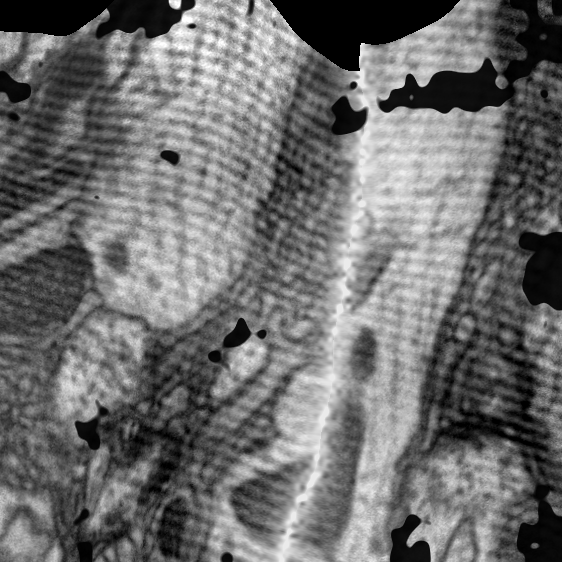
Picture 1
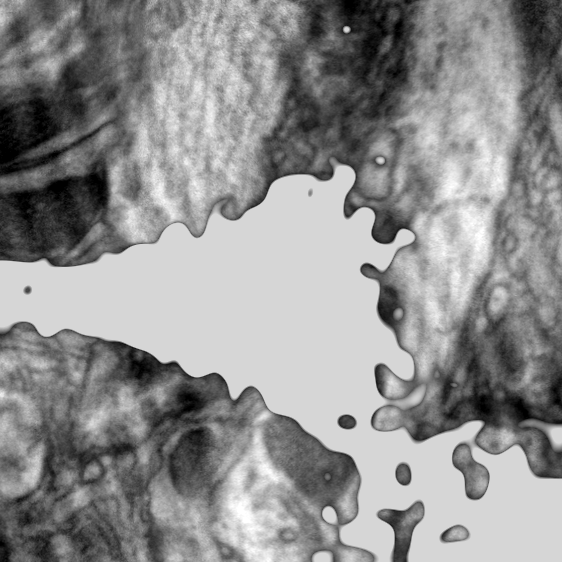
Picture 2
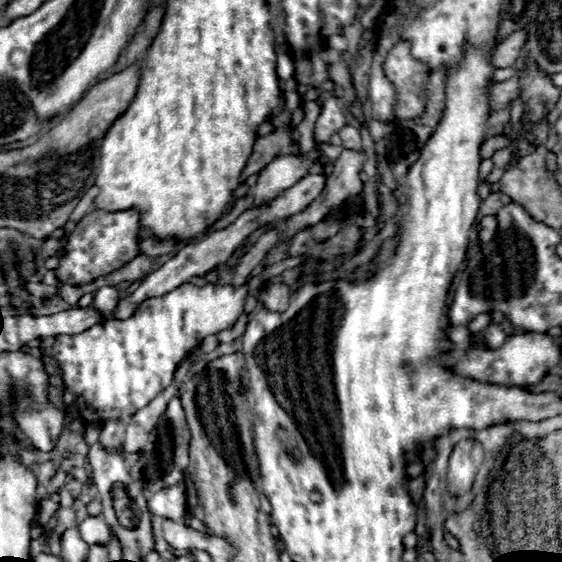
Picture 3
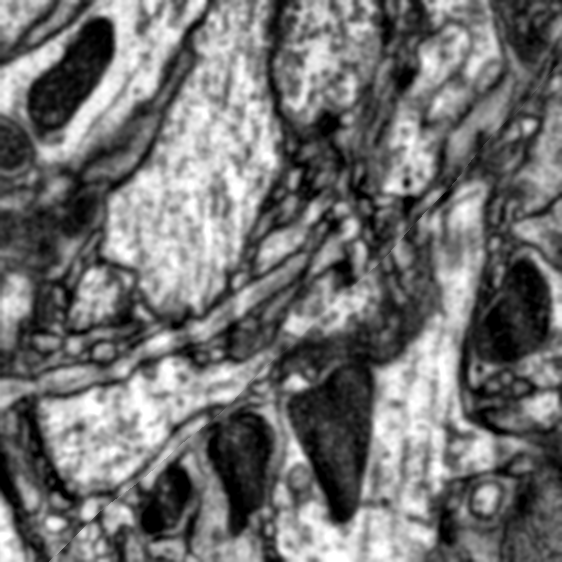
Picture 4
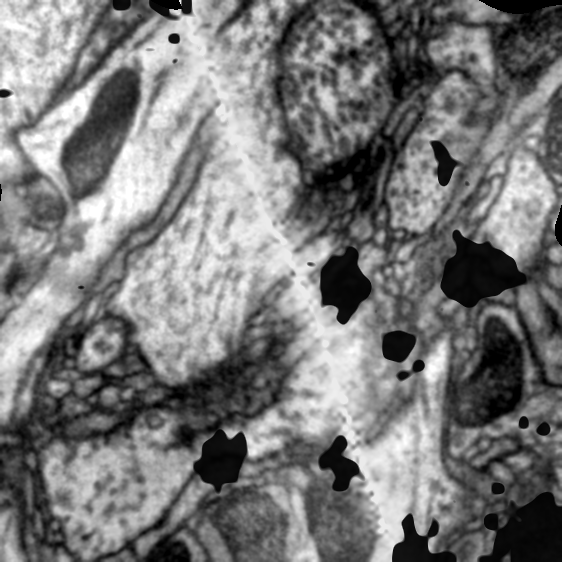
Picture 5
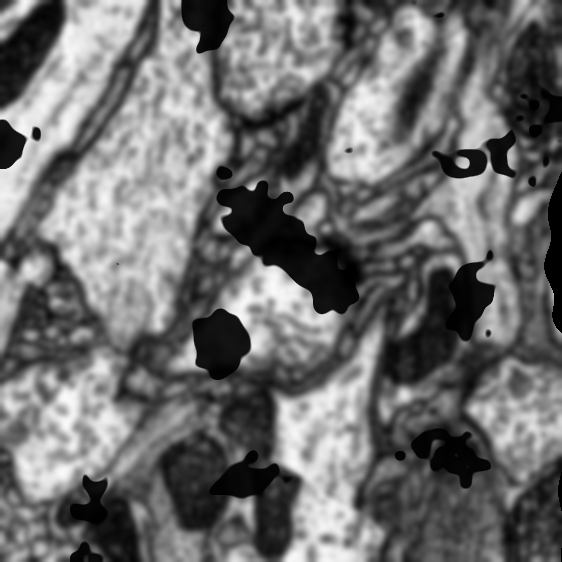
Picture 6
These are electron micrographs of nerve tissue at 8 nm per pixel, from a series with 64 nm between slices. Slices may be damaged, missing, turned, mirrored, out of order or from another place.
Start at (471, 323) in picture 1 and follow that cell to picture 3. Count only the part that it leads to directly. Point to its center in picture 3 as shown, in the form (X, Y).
(489, 226)

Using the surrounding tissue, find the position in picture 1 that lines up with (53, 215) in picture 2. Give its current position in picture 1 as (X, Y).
(40, 287)

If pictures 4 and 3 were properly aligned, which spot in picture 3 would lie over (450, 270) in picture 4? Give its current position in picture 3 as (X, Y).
(439, 220)

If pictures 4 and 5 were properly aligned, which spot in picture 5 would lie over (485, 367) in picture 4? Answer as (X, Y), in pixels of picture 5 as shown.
(464, 427)

